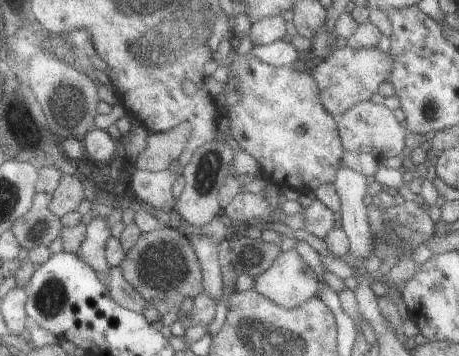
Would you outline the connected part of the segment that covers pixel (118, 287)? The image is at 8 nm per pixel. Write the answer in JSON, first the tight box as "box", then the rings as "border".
{"box":[106,266,160,323],"border":[[[119,266],[109,267],[106,286],[111,299],[123,309],[142,314],[148,323],[160,320],[158,312],[150,305],[150,302],[143,300],[121,274]]]}

